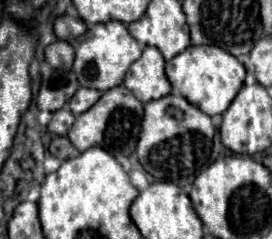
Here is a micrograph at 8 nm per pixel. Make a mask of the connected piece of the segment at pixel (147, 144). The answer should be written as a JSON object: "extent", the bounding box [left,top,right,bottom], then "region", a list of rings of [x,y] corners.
{"extent":[136,94,214,182],"region":[[[168,94],[164,98],[150,100],[144,106],[136,156],[142,168],[156,180],[174,182],[182,176],[194,174],[198,168],[202,170],[208,164],[212,152],[212,138],[214,138],[214,126],[210,116],[192,106],[182,96]]]}

